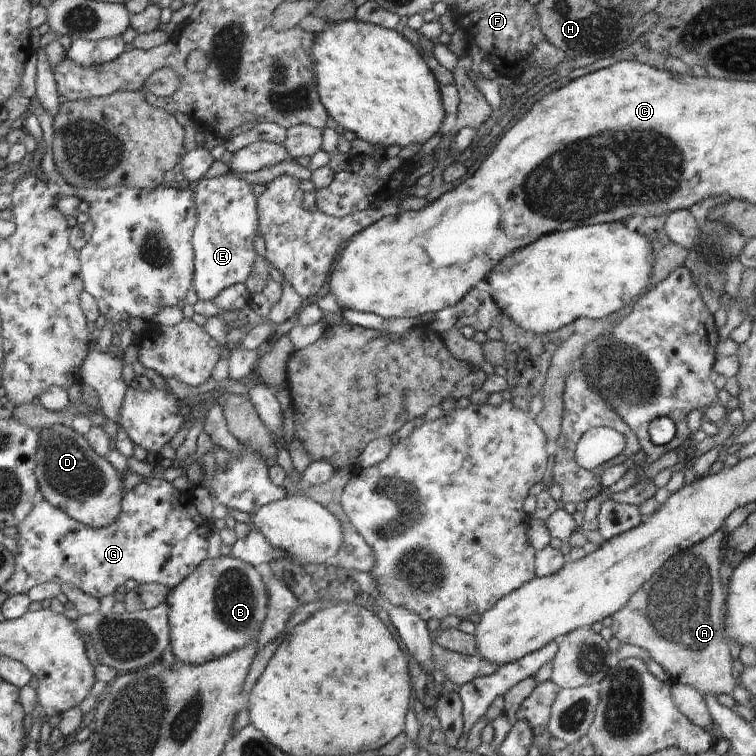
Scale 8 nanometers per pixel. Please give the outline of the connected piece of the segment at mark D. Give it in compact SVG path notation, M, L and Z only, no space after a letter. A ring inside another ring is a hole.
M60 423L40 429L35 457L35 475L42 499L89 527L106 528L118 518L126 494L124 481L128 468L123 471L123 476L119 476L106 459L96 454L84 435L74 431L70 424Z

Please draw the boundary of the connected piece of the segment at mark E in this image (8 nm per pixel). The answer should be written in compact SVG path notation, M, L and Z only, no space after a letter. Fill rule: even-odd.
M228 172L213 179L200 179L196 184L190 186L197 208L197 226L191 241L195 254L193 289L199 300L214 301L230 285L245 284L250 274L257 255L252 245L252 239L258 232L257 198L252 194L252 187L252 184L244 182L239 174L234 174L234 172Z

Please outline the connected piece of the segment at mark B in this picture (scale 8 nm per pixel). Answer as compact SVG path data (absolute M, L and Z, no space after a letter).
M222 555L204 559L192 574L169 592L165 603L169 608L170 640L176 660L187 665L203 665L258 640L266 620L269 598L266 583L255 566Z

